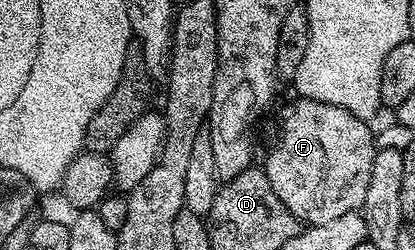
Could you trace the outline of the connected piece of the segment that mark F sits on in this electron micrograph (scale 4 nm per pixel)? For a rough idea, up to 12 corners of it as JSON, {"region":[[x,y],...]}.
{"region":[[296,98],[265,170],[300,224],[358,212],[377,139]]}

